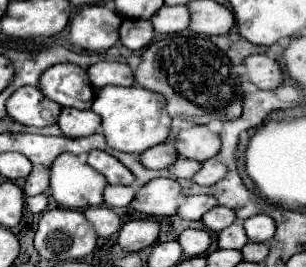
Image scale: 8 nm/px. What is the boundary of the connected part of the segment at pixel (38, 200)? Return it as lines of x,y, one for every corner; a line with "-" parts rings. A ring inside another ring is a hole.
36,195
36,197
28,197
26,199
26,207
30,213
42,213
48,205
48,197
46,195

